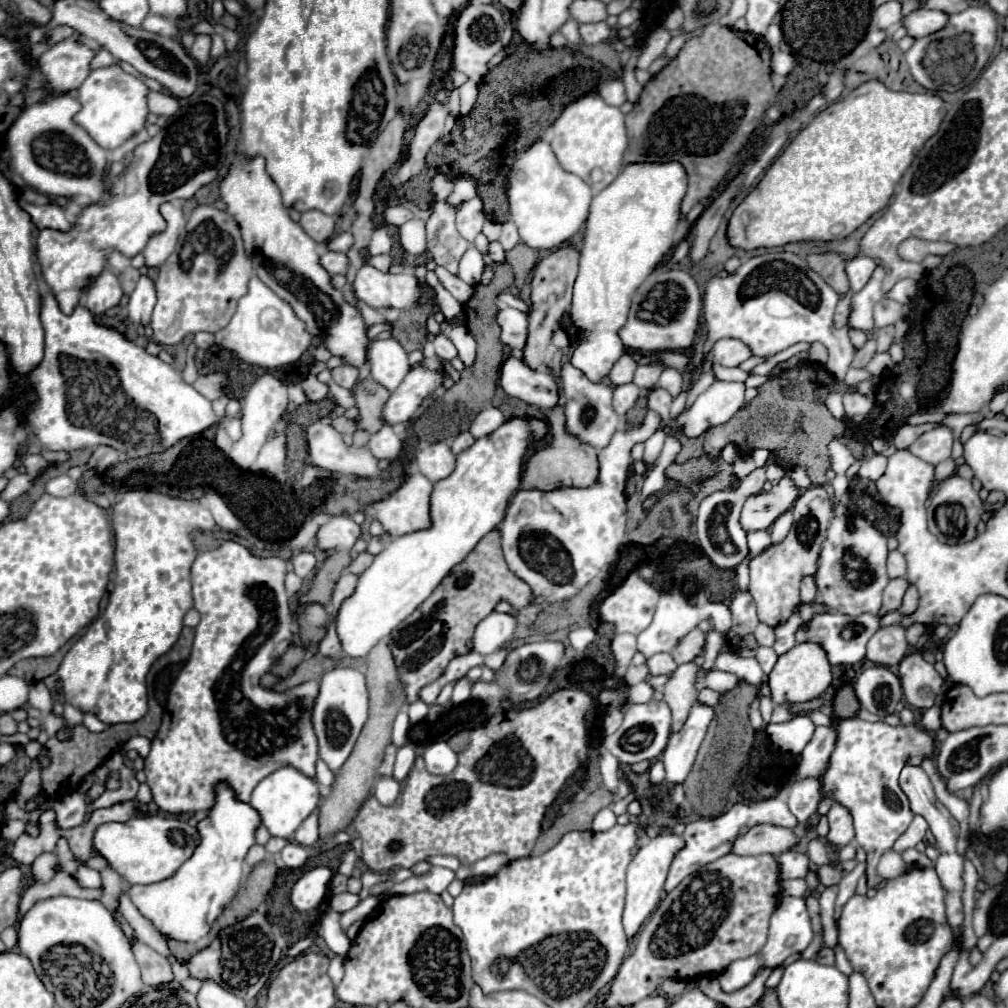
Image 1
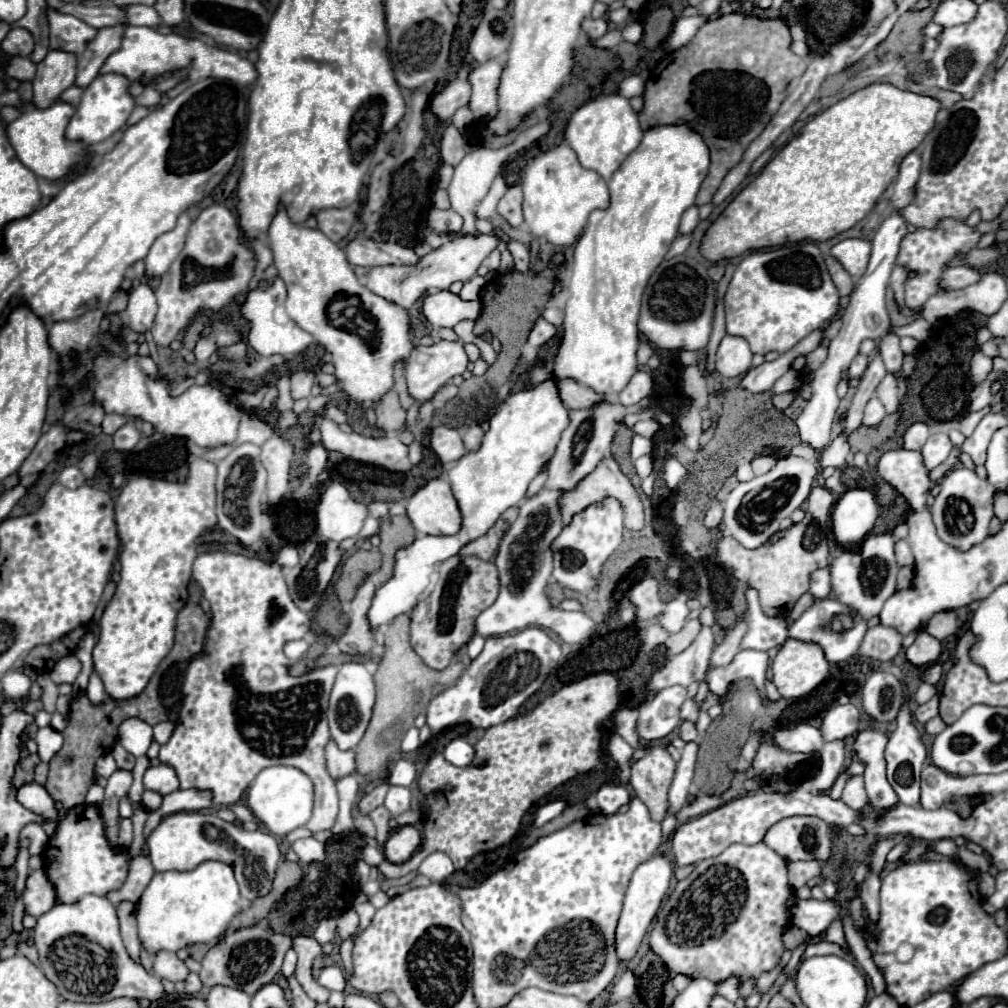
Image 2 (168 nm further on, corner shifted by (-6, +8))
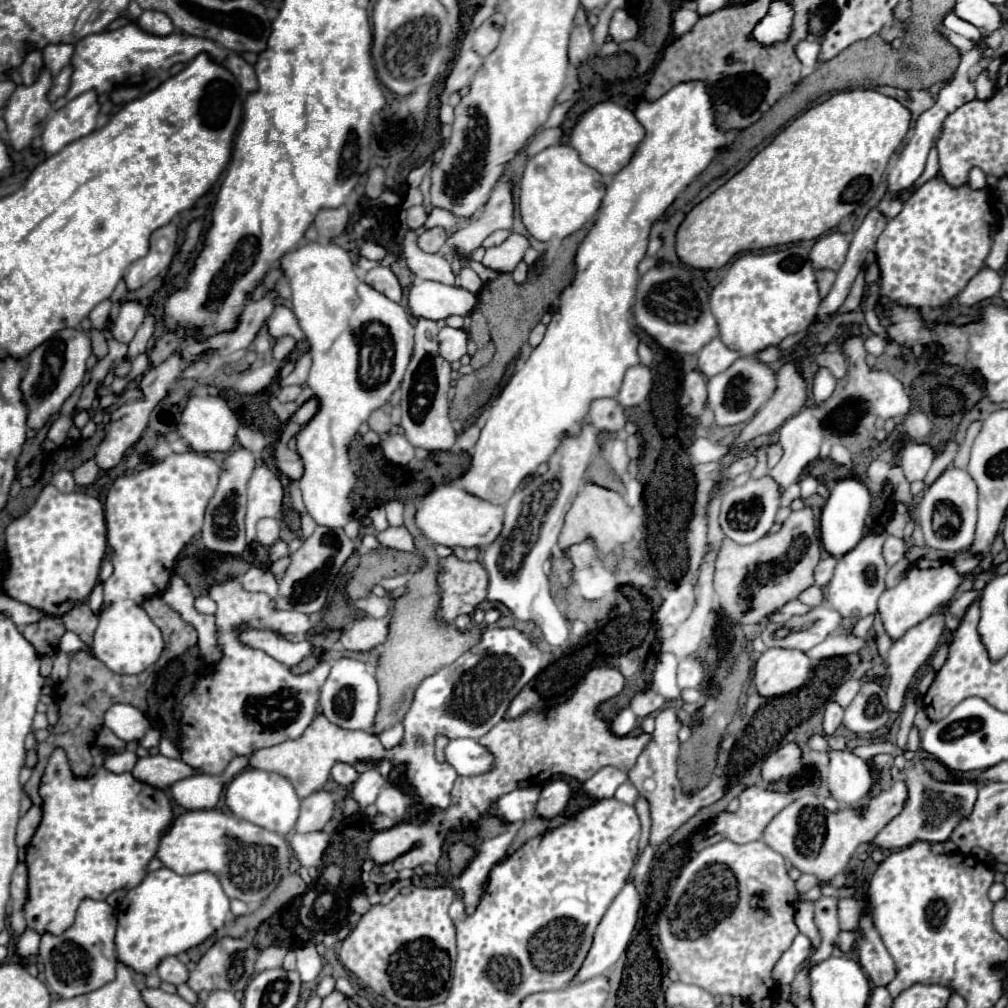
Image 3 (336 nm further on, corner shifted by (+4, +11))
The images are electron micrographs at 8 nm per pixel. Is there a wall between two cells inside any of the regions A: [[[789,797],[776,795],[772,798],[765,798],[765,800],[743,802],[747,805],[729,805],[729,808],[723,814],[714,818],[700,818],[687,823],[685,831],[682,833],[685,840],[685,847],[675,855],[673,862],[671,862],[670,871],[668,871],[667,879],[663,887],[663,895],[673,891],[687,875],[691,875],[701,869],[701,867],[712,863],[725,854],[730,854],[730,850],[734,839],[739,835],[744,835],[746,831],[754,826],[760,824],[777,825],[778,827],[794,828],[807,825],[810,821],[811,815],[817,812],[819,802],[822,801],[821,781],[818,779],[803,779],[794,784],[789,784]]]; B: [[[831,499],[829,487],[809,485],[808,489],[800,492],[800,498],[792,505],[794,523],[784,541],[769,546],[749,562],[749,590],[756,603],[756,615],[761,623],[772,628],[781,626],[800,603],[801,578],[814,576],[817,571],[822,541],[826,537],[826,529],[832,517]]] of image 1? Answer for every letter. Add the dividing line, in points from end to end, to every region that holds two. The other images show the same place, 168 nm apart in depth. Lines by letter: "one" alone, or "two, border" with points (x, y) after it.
A: two, border (785, 797), (788, 811), (801, 825)
B: one

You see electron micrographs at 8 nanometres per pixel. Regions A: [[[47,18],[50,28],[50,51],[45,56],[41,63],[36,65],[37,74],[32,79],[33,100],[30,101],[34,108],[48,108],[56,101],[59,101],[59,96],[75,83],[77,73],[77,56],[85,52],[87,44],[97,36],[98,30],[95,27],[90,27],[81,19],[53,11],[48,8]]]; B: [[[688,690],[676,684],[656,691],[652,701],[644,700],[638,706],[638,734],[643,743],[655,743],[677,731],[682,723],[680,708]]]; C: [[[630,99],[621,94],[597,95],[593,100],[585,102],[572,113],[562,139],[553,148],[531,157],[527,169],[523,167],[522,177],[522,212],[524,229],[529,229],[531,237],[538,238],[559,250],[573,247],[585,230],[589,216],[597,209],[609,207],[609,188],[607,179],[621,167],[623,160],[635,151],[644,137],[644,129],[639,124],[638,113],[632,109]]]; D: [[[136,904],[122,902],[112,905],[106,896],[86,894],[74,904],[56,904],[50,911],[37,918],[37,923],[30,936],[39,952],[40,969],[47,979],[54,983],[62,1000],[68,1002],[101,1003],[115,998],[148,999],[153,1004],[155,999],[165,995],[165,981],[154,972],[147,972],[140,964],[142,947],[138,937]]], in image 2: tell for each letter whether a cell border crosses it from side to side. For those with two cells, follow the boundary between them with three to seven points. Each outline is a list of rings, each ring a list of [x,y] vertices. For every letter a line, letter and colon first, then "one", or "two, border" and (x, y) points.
A: two, border (50, 50), (65, 50), (72, 52), (76, 56)
B: one
C: two, border (564, 131), (564, 142), (574, 152), (578, 162), (586, 168), (595, 170), (606, 181)
D: two, border (116, 906), (119, 934), (124, 949), (139, 963)

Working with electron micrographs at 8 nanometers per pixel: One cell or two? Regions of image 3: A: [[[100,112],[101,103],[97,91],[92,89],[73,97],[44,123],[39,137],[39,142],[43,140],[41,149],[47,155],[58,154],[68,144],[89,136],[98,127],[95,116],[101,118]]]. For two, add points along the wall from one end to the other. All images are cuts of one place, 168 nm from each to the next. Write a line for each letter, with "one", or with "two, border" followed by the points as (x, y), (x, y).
A: one

